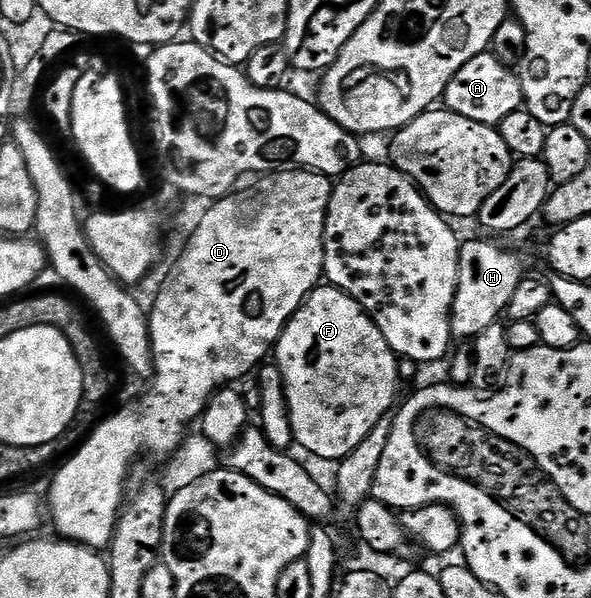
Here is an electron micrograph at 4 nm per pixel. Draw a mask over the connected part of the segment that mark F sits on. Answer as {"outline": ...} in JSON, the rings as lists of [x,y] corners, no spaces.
{"outline":[[[330,283],[316,287],[303,300],[303,306],[287,320],[283,334],[275,342],[273,361],[279,366],[285,383],[295,445],[323,461],[338,463],[348,457],[357,443],[377,427],[380,419],[396,408],[400,358],[396,357],[389,343],[385,343],[385,335],[381,335],[370,315],[348,293],[342,293]]]}

